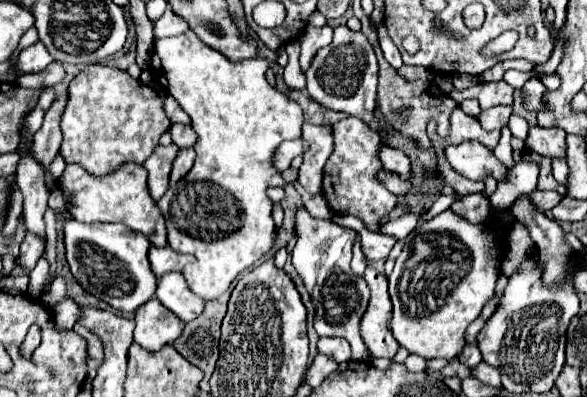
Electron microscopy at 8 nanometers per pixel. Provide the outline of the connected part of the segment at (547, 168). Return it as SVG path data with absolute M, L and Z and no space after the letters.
M533 153L533 163L539 165L539 183L537 189L553 189L557 191L561 197L567 197L567 187L559 185L553 175L551 175L551 159L543 159L541 155Z

